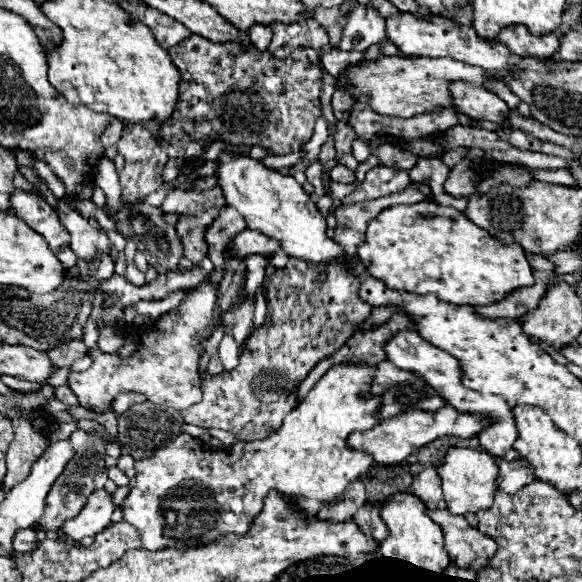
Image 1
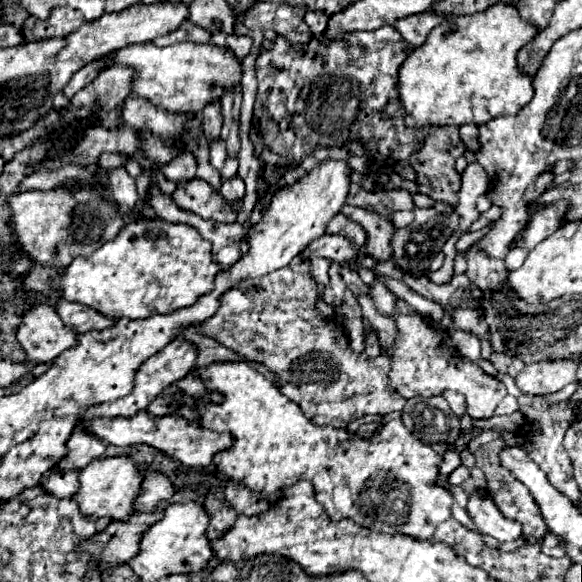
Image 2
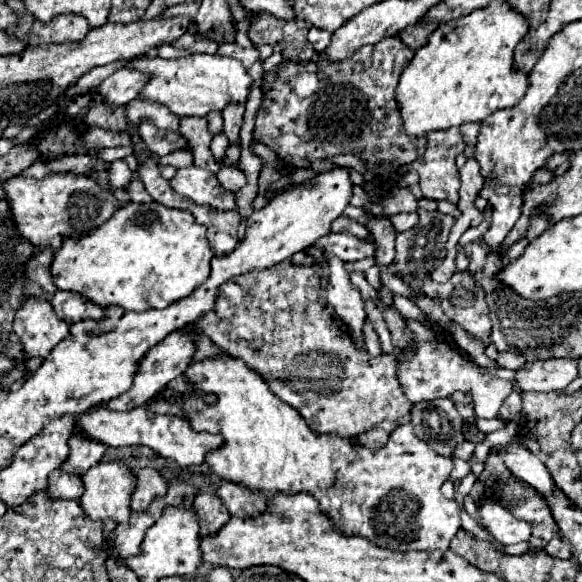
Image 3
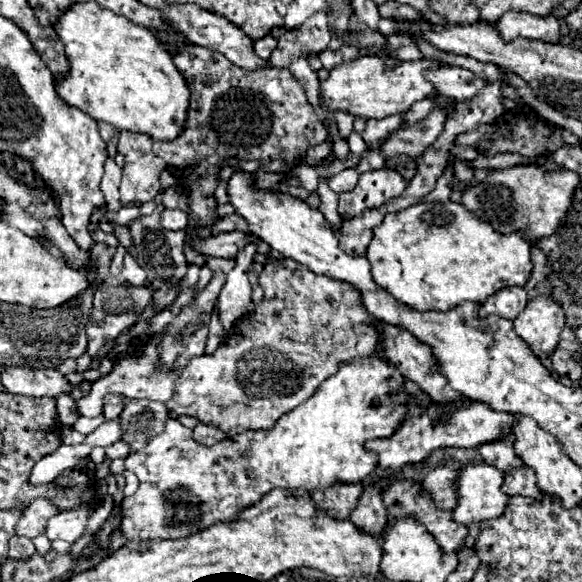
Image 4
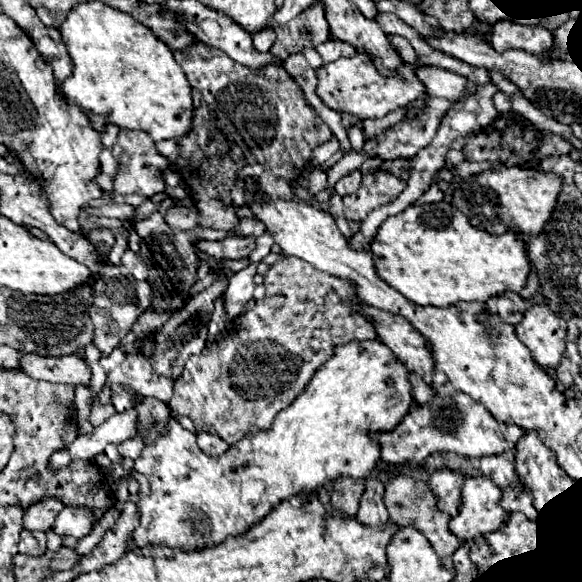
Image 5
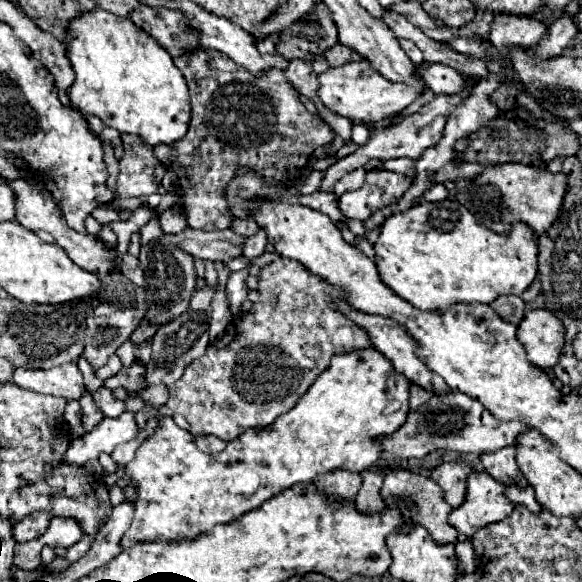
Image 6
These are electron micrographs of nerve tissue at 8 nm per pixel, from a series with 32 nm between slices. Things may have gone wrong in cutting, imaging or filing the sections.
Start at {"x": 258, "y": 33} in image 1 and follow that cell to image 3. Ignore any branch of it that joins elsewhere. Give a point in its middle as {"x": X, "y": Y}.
{"x": 318, "y": 39}

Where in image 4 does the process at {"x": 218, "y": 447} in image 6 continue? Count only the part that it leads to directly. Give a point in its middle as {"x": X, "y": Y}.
{"x": 205, "y": 435}

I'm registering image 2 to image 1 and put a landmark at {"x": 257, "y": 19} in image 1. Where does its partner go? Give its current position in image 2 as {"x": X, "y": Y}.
{"x": 322, "y": 2}

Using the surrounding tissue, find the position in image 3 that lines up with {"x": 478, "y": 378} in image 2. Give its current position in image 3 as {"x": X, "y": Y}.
{"x": 483, "y": 376}

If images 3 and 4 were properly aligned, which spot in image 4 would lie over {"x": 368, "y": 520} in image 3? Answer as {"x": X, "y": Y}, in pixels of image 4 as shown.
{"x": 211, "y": 509}

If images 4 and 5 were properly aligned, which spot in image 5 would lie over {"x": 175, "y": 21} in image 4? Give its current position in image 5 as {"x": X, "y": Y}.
{"x": 173, "y": 15}

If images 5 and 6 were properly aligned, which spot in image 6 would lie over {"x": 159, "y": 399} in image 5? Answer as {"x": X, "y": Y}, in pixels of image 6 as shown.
{"x": 156, "y": 402}

